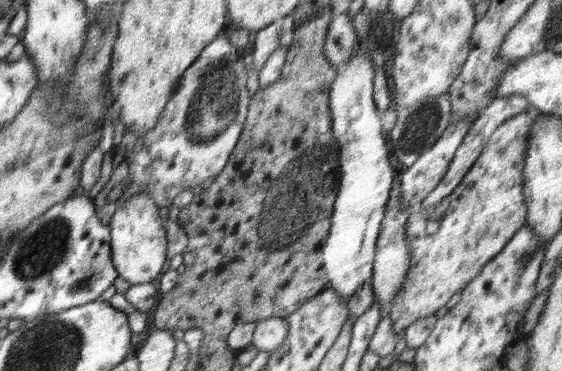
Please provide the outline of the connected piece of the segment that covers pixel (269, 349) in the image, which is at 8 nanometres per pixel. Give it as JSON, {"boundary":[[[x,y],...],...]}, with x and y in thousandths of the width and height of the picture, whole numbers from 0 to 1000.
{"boundary":[[[482,854],[459,865],[454,881],[448,925],[459,949],[484,954],[505,925],[514,895],[514,876],[507,857]]]}

